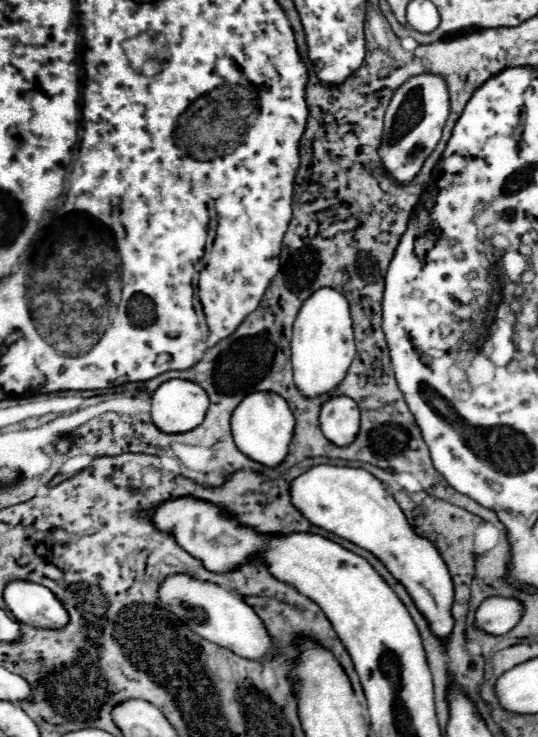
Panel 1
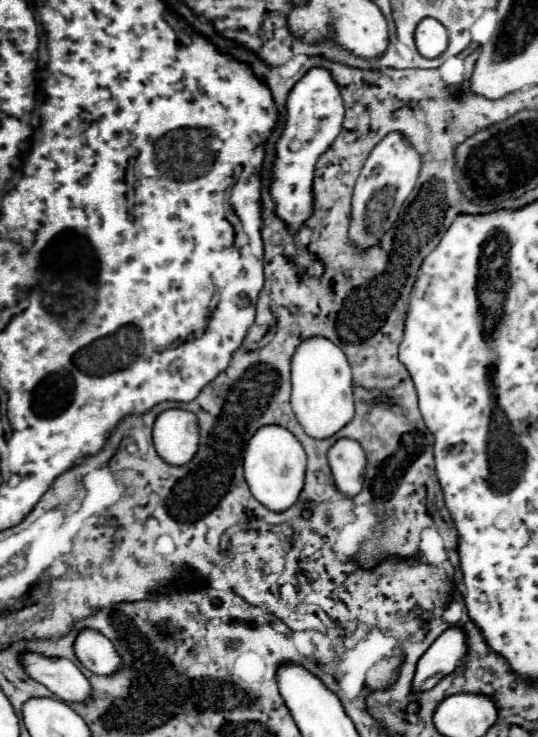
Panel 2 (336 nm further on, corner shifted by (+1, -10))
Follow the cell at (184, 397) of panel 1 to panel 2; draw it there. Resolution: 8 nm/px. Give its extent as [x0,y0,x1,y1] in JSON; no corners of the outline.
[153,408,199,466]

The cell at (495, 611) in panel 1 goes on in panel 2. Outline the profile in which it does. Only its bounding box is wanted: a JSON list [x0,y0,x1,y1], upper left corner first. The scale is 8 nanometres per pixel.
[411,628,467,694]

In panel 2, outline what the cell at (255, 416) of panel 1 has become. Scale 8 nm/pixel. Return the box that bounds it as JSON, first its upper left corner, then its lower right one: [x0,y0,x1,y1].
[245,426,305,512]

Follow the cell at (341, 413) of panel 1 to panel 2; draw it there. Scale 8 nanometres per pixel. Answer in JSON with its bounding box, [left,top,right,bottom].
[329,438,365,498]

